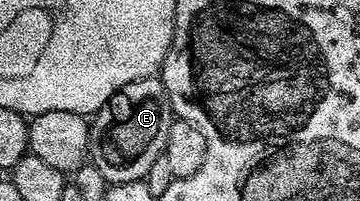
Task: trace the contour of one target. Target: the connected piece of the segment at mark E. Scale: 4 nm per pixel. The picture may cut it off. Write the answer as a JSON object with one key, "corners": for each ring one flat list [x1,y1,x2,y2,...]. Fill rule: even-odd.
{"corners":[[162,78,133,81,117,89,90,120,90,162,101,169,108,184,146,179,153,161,163,155,172,118,171,102]]}

